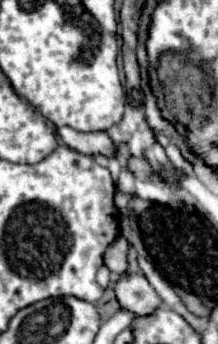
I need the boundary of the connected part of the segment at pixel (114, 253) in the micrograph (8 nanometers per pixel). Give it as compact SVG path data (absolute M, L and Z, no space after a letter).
M118 237L110 247L108 253L104 255L104 265L114 271L114 273L126 273L128 271L128 261L130 261L130 241L126 237Z

